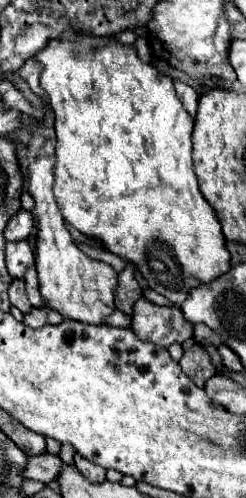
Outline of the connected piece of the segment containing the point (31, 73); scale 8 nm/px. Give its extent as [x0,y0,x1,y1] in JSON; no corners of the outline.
[17,58,49,104]

